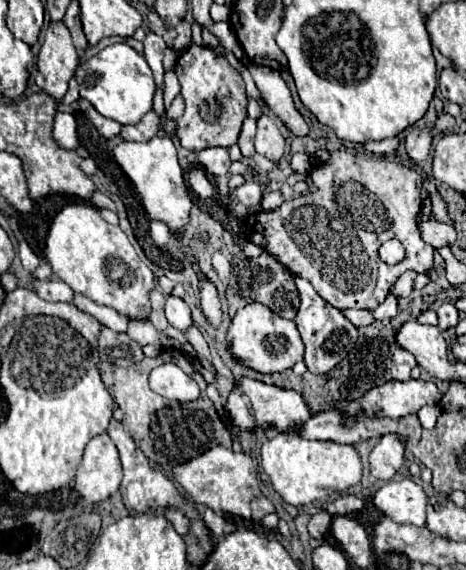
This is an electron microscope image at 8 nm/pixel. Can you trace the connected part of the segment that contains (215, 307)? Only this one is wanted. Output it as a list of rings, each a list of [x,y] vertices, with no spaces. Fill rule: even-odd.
[[[193,264],[195,272],[199,274],[199,290],[201,290],[201,312],[205,314],[207,322],[213,328],[219,328],[223,322],[223,312],[221,312],[221,300],[217,296],[217,288],[203,276],[203,272],[199,272],[197,264]]]

